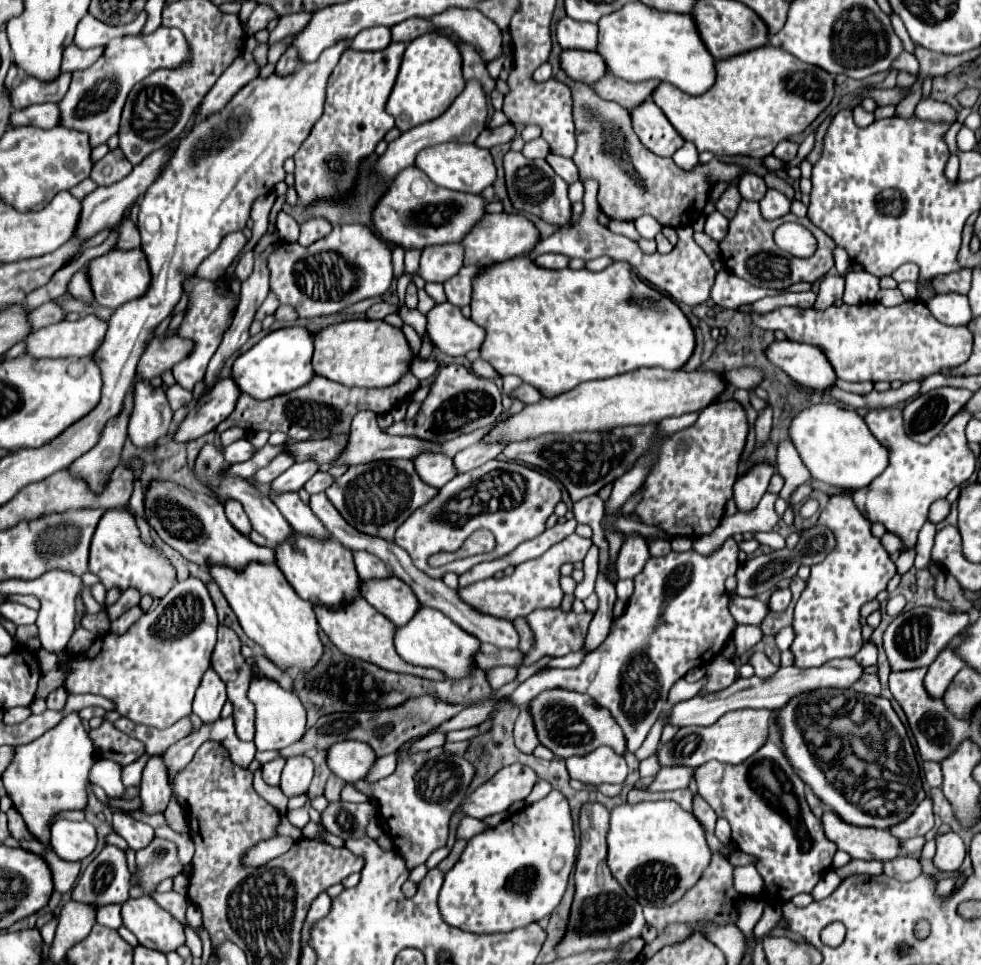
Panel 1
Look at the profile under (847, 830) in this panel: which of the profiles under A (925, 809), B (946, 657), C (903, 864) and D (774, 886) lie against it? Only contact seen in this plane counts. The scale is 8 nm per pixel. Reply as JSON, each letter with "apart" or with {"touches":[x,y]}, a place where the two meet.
{"A":{"touches":[893,835]},"B":"apart","C":{"touches":[893,859]},"D":{"touches":[827,836]}}

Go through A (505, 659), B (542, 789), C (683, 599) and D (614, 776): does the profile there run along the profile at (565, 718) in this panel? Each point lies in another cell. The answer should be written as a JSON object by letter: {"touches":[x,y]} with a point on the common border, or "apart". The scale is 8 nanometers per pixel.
{"A":"apart","B":"apart","C":{"touches":[594,702]},"D":{"touches":[595,749]}}

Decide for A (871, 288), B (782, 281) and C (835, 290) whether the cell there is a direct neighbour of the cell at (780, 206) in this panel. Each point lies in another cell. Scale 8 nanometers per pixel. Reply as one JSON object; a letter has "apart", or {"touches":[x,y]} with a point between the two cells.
{"A":"apart","B":{"touches":[768,219]},"C":"apart"}

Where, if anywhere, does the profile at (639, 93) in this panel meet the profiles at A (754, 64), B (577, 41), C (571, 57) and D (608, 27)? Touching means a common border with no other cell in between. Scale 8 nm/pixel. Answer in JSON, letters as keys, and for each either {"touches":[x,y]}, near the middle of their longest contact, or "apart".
{"A":{"touches":[654,89]},"B":"apart","C":{"touches":[600,79]},"D":{"touches":[634,81]}}

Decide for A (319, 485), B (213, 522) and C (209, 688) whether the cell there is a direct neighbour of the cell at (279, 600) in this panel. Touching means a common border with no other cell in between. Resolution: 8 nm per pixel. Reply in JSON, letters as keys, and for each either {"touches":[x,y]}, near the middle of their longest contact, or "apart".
{"A":"apart","B":{"touches":[242,569]},"C":"apart"}

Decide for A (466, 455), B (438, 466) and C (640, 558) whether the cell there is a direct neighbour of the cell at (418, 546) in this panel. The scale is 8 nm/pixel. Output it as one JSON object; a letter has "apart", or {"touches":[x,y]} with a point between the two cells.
{"A":{"touches":[479,465]},"B":{"touches":[448,481]},"C":"apart"}

